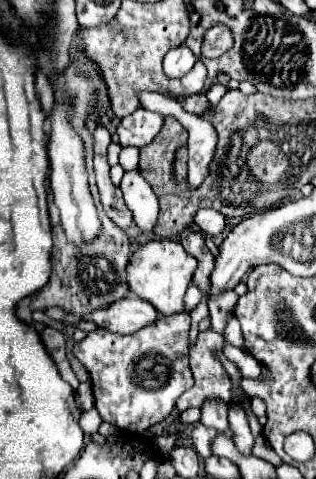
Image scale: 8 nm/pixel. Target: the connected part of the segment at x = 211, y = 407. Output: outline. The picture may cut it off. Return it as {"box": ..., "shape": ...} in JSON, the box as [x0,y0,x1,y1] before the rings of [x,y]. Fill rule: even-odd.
{"box":[200,400,228,432],"shape":[[[210,400],[202,408],[202,420],[200,422],[204,426],[218,430],[218,432],[226,432],[228,430],[228,404],[224,404],[220,400]]]}

